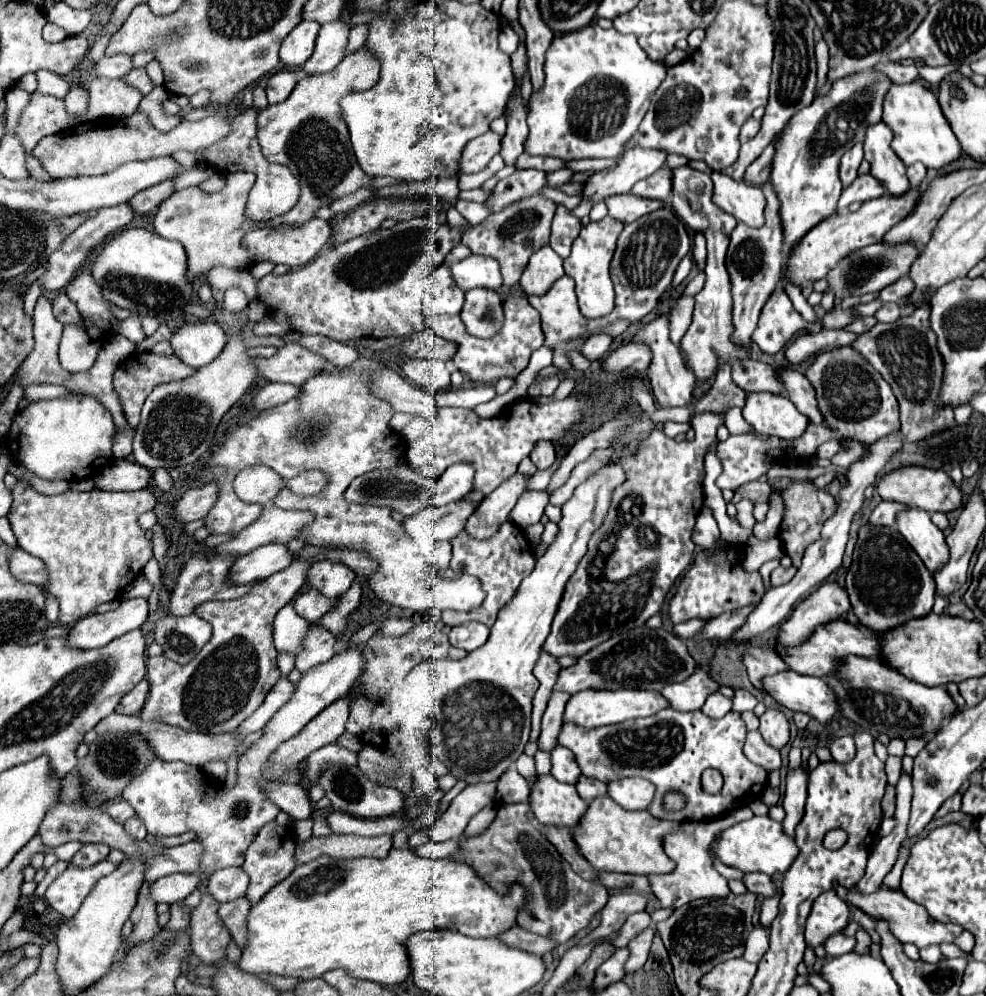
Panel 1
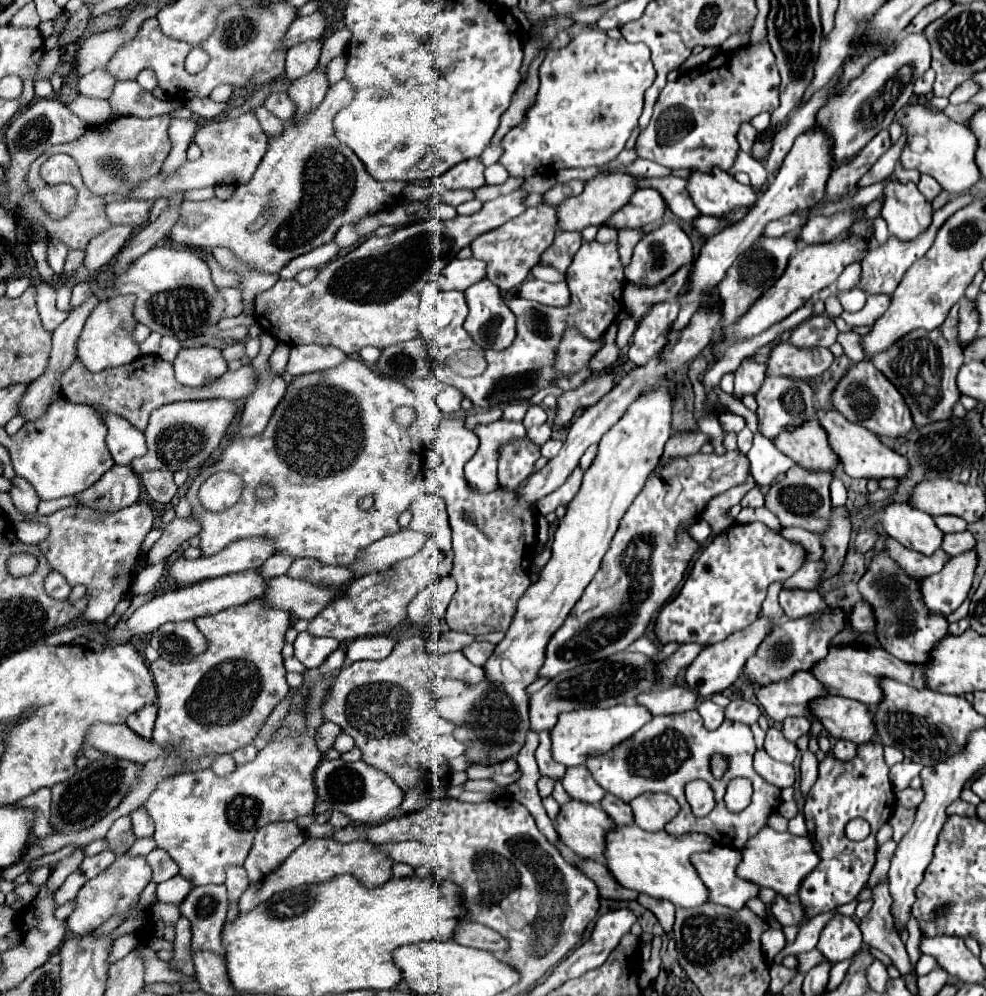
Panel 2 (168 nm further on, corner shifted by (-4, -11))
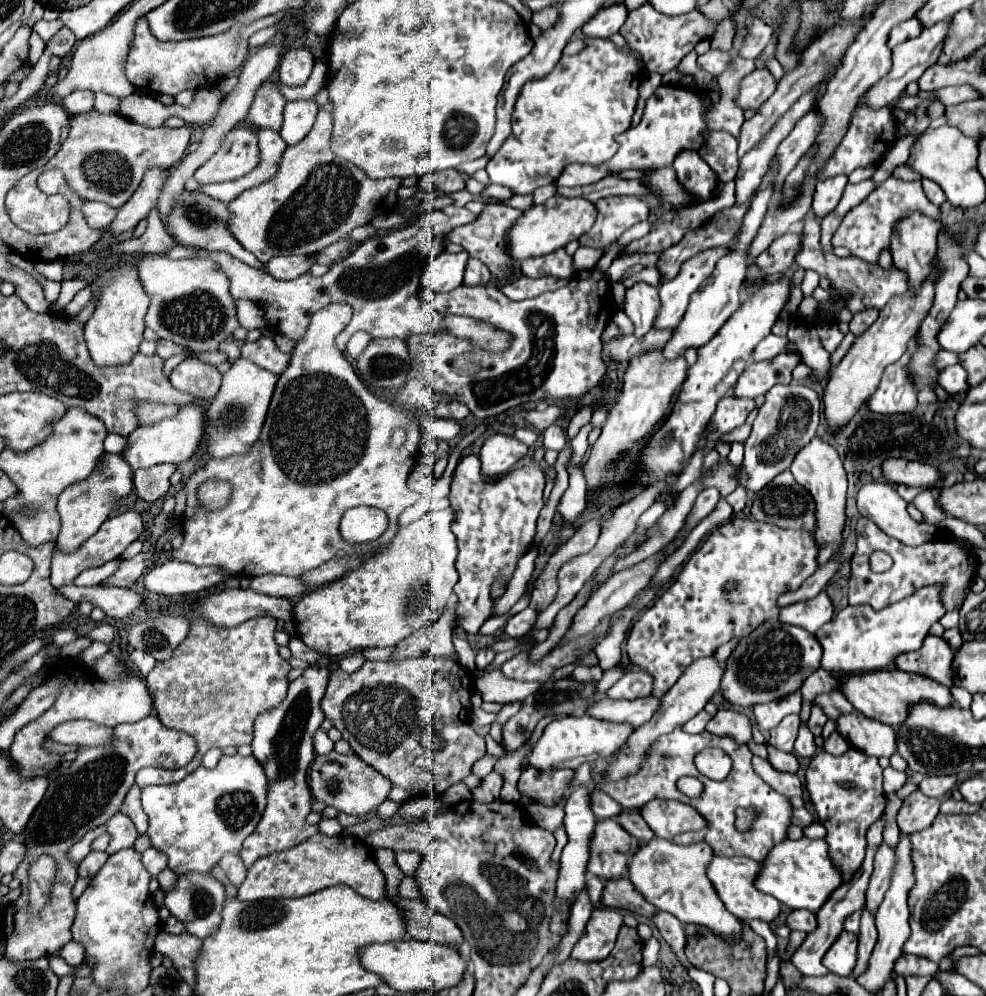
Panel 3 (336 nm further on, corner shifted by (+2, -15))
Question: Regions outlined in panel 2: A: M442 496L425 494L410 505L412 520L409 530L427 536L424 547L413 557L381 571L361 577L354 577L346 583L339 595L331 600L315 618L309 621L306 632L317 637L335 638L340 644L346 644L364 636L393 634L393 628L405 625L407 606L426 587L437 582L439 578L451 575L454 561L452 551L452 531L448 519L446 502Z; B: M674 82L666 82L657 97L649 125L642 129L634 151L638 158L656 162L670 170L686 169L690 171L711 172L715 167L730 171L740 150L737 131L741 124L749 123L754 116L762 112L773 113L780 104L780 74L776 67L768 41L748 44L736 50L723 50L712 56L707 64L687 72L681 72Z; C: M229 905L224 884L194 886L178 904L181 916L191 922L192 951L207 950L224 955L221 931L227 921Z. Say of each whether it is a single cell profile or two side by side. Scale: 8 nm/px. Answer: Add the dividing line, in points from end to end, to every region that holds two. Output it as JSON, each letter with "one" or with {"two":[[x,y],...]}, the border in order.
{"A":"one","B":"one","C":"one"}

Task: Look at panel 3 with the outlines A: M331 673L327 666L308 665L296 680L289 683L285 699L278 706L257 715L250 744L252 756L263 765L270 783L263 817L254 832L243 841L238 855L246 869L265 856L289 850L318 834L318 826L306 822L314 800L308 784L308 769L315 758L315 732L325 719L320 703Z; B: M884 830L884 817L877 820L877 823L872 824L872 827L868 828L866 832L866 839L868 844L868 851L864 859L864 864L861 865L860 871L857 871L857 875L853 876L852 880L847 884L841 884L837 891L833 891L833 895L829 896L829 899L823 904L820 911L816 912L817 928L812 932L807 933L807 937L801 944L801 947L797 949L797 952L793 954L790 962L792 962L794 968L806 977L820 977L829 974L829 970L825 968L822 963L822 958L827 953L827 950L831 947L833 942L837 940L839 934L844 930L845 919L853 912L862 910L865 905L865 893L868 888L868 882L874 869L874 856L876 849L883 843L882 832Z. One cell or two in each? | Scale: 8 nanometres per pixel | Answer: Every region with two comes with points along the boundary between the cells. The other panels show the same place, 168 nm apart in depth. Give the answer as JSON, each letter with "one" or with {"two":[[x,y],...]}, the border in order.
{"A":"one","B":"one"}

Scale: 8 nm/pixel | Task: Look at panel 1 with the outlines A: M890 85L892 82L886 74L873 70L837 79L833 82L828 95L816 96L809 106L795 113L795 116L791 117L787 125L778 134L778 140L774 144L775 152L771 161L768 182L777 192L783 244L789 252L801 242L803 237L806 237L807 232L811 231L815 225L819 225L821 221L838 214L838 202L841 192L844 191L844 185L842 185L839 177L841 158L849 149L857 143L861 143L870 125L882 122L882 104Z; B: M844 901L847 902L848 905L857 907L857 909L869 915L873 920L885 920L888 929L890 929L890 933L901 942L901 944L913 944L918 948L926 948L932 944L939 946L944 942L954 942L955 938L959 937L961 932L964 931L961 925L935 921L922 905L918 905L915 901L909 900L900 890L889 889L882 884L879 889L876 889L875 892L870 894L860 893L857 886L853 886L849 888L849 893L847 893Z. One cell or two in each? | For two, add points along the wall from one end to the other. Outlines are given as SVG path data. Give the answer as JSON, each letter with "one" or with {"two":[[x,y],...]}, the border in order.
{"A":"one","B":"one"}

